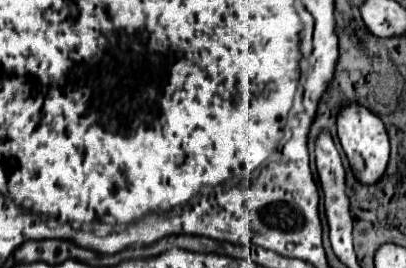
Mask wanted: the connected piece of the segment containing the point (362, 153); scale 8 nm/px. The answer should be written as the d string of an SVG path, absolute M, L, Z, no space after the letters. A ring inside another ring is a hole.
M347 103L337 113L337 133L343 145L343 151L349 157L351 169L355 177L367 185L381 179L381 173L385 171L387 159L389 159L389 137L387 131L377 115L373 115L365 105L359 103Z

